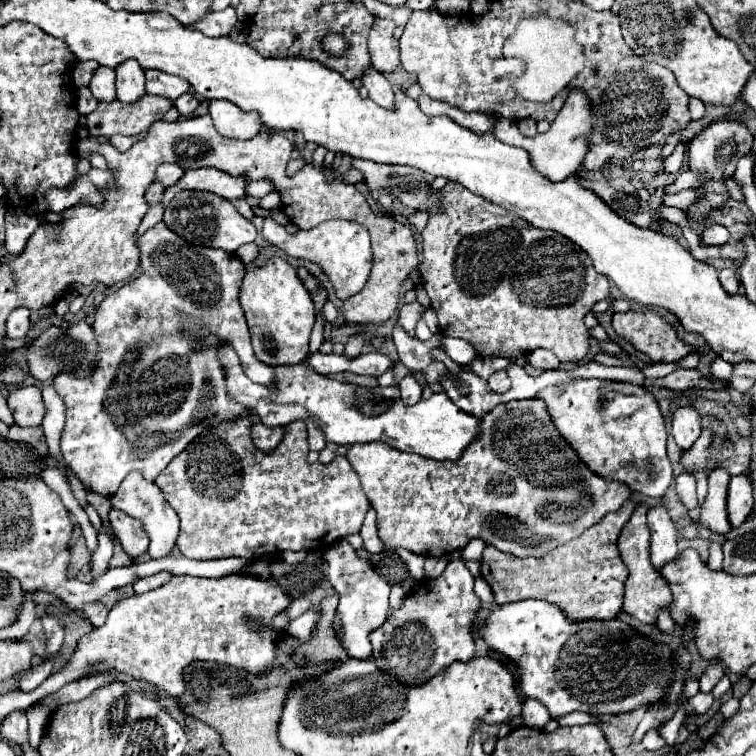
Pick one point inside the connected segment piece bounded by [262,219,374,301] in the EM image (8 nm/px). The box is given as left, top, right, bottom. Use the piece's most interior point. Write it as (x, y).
(341, 249)

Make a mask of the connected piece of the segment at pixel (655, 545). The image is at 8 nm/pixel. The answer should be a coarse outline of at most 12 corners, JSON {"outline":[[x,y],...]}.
{"outline":[[666,507],[648,511],[650,563],[676,559],[676,527]]}

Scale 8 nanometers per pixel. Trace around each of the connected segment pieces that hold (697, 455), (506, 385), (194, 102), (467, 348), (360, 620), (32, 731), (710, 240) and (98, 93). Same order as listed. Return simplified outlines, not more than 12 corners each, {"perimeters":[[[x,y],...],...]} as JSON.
{"perimeters":[[[704,429],[680,463],[696,475],[698,503],[706,499],[706,467],[712,433]],[[506,371],[490,375],[488,385],[494,393],[506,393],[510,379]],[[184,93],[174,101],[180,115],[190,115],[200,105],[194,95]],[[446,339],[442,349],[454,363],[468,365],[476,351],[464,339]],[[356,557],[328,573],[340,593],[336,639],[370,659],[390,615],[390,585]],[[30,707],[28,729],[30,743],[38,747],[44,735],[48,707]],[[710,225],[702,241],[706,245],[722,247],[728,243],[726,227]],[[100,67],[90,83],[98,101],[116,99],[114,69]]]}

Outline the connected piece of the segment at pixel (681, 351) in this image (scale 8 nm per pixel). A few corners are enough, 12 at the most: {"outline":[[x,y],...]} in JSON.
{"outline":[[656,311],[616,313],[612,325],[650,359],[694,351]]}

